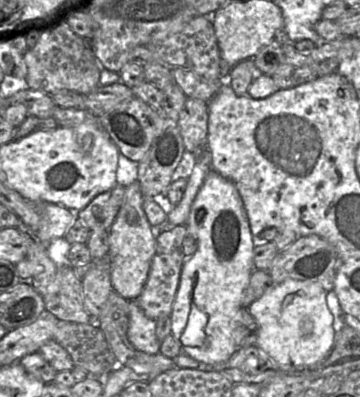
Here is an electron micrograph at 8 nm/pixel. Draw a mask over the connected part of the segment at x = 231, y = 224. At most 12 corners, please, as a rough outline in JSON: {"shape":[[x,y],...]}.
{"shape":[[211,169],[170,315],[182,353],[229,360],[255,270],[234,183]]}

